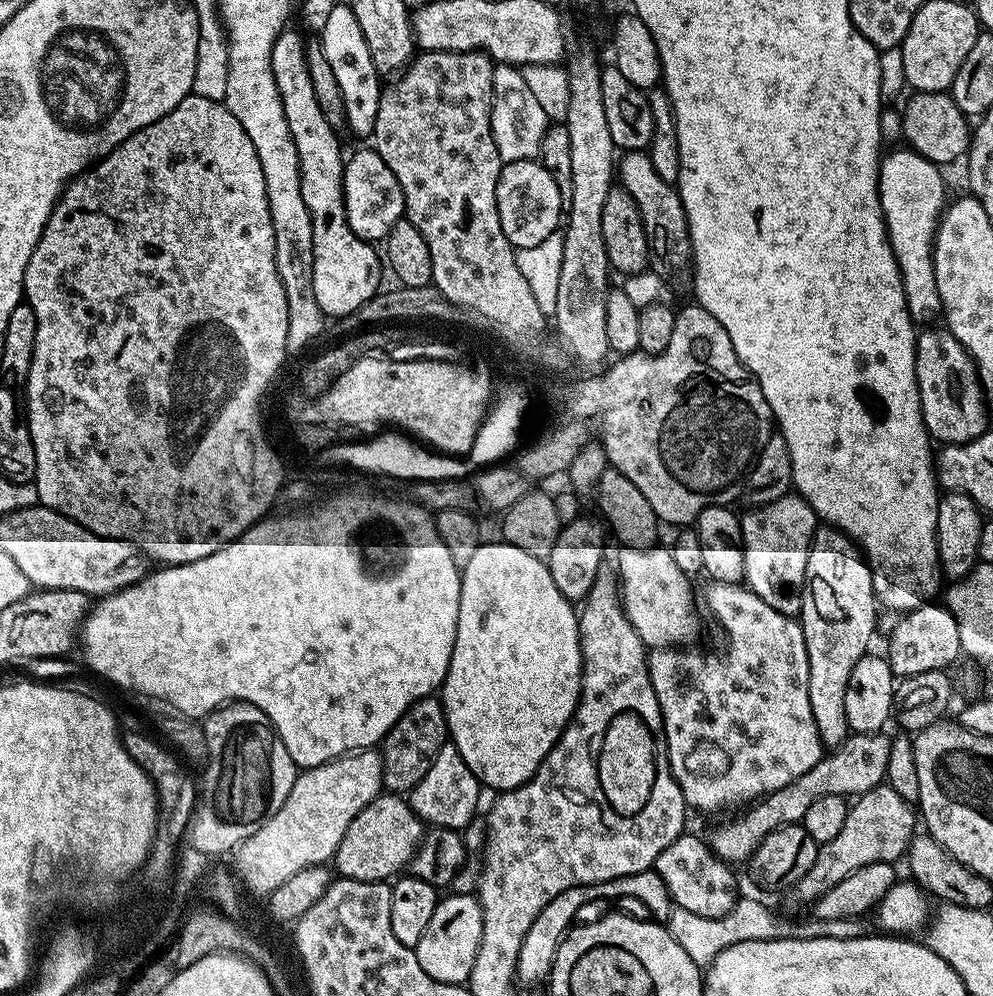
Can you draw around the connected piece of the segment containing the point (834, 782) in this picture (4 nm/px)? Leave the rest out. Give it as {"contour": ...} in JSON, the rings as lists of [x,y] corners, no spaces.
{"contour":[[[887,731],[852,732],[841,744],[835,745],[820,759],[818,766],[813,766],[802,774],[802,778],[794,778],[782,790],[774,790],[751,805],[737,820],[716,828],[710,835],[710,847],[719,860],[733,866],[743,865],[752,859],[754,850],[762,842],[766,834],[778,830],[787,824],[798,824],[803,821],[806,810],[818,798],[826,798],[826,794],[834,794],[845,798],[855,798],[874,790],[885,783],[886,766],[890,762],[890,746],[892,736]]]}

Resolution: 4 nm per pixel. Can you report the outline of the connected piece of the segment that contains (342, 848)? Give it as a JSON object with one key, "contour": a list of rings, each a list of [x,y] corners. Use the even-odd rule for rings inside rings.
{"contour":[[[403,795],[375,796],[365,808],[358,810],[358,818],[346,826],[346,834],[342,834],[342,842],[338,842],[334,857],[335,871],[345,880],[391,881],[409,867],[425,833],[424,821],[418,818],[418,814],[414,814]]]}

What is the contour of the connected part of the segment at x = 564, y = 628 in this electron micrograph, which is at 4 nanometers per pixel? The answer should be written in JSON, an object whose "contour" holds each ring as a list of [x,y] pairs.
{"contour":[[[481,542],[478,550],[470,558],[470,562],[466,562],[466,566],[460,573],[460,601],[458,602],[458,622],[456,623],[456,637],[454,638],[454,646],[450,654],[450,666],[446,670],[446,678],[442,685],[442,703],[444,706],[444,713],[446,714],[446,722],[448,723],[448,735],[450,742],[458,750],[458,754],[462,754],[462,759],[466,761],[466,766],[470,766],[470,770],[480,779],[481,785],[485,789],[496,788],[497,793],[510,792],[514,788],[521,788],[528,780],[532,779],[534,773],[538,770],[538,766],[542,766],[542,762],[546,758],[546,754],[550,754],[550,750],[558,742],[558,738],[564,735],[564,728],[568,725],[569,720],[572,719],[573,714],[576,713],[576,704],[580,700],[580,675],[582,674],[582,654],[580,653],[580,622],[578,619],[578,612],[572,608],[573,601],[567,600],[563,594],[558,590],[558,586],[554,586],[554,578],[550,578],[550,570],[547,563],[541,557],[534,554],[526,554],[526,550],[518,550],[518,546],[507,542],[499,542],[500,544],[488,544],[488,542]]]}

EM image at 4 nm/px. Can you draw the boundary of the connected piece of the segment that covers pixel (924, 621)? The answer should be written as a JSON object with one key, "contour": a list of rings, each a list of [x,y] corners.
{"contour":[[[929,602],[920,608],[915,608],[913,612],[903,613],[897,620],[900,621],[893,626],[892,633],[888,636],[888,652],[886,651],[886,659],[892,668],[893,676],[903,678],[914,674],[926,674],[926,670],[943,672],[951,669],[950,666],[956,659],[961,659],[958,622],[954,622],[954,614],[943,603]]]}

